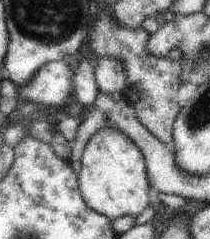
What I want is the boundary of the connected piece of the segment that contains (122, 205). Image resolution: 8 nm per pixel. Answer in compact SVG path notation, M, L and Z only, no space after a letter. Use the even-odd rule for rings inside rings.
M114 127L98 129L85 144L78 180L86 204L111 220L122 216L136 217L148 206L157 205L143 152L125 132Z

